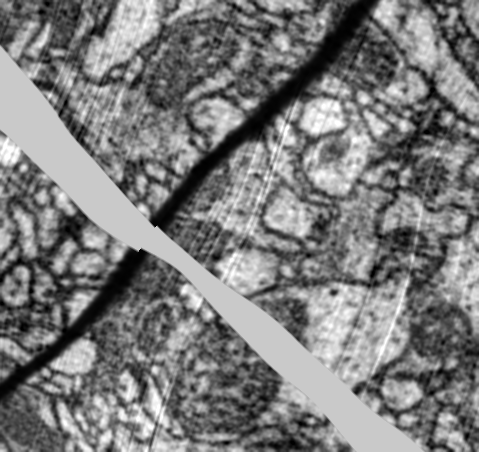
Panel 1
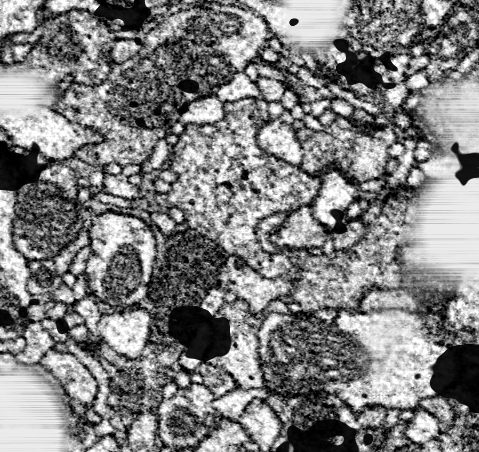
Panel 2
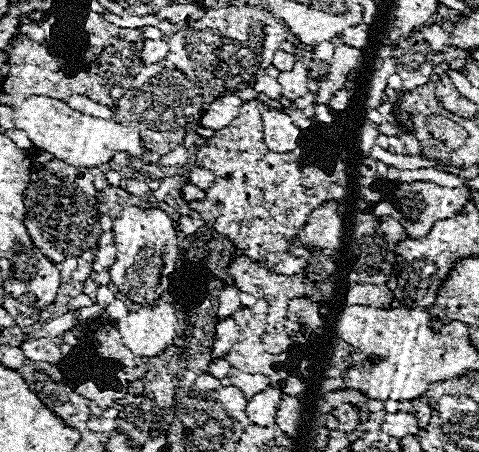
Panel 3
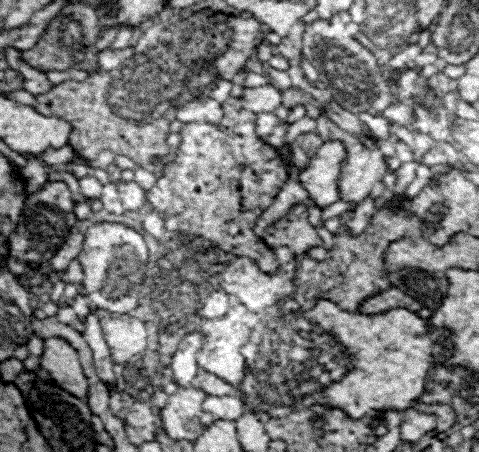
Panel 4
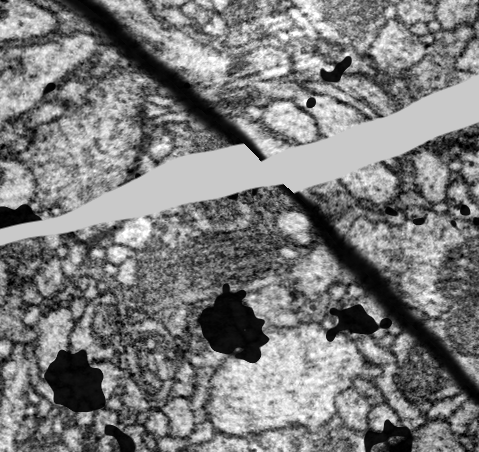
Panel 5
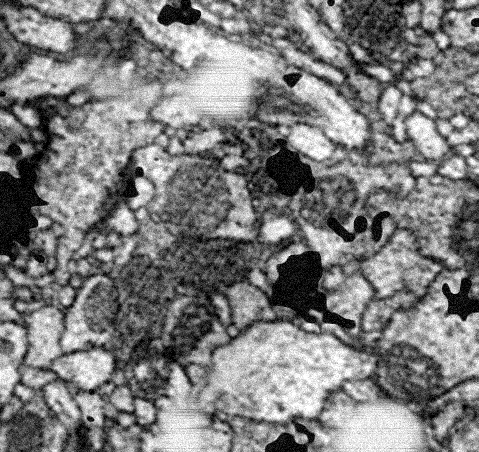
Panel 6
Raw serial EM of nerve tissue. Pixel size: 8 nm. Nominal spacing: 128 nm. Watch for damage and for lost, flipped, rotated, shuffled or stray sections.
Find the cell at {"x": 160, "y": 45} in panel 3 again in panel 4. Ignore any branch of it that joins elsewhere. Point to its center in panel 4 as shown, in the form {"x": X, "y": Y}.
{"x": 110, "y": 60}

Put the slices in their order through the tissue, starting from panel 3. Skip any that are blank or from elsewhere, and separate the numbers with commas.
3, 2, 4, 1, 6, 5

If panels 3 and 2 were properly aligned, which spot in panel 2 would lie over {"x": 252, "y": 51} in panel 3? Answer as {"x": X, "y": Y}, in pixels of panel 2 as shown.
{"x": 233, "y": 48}

